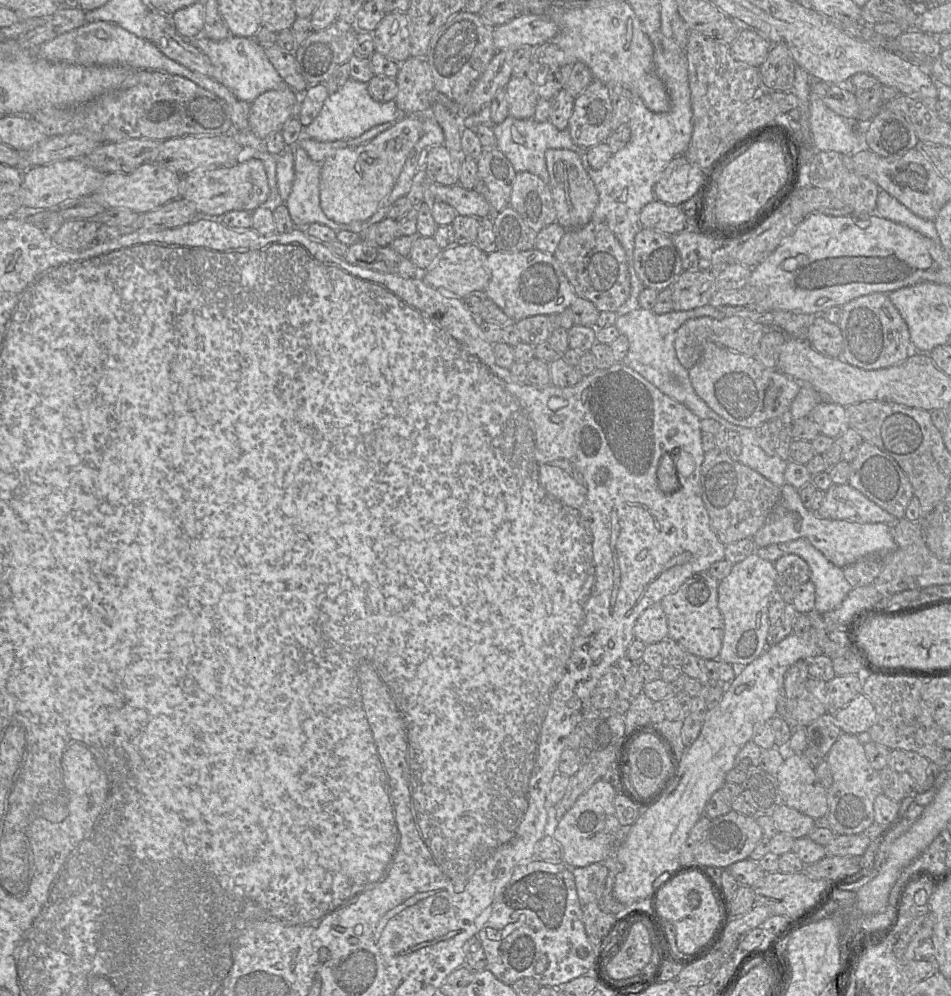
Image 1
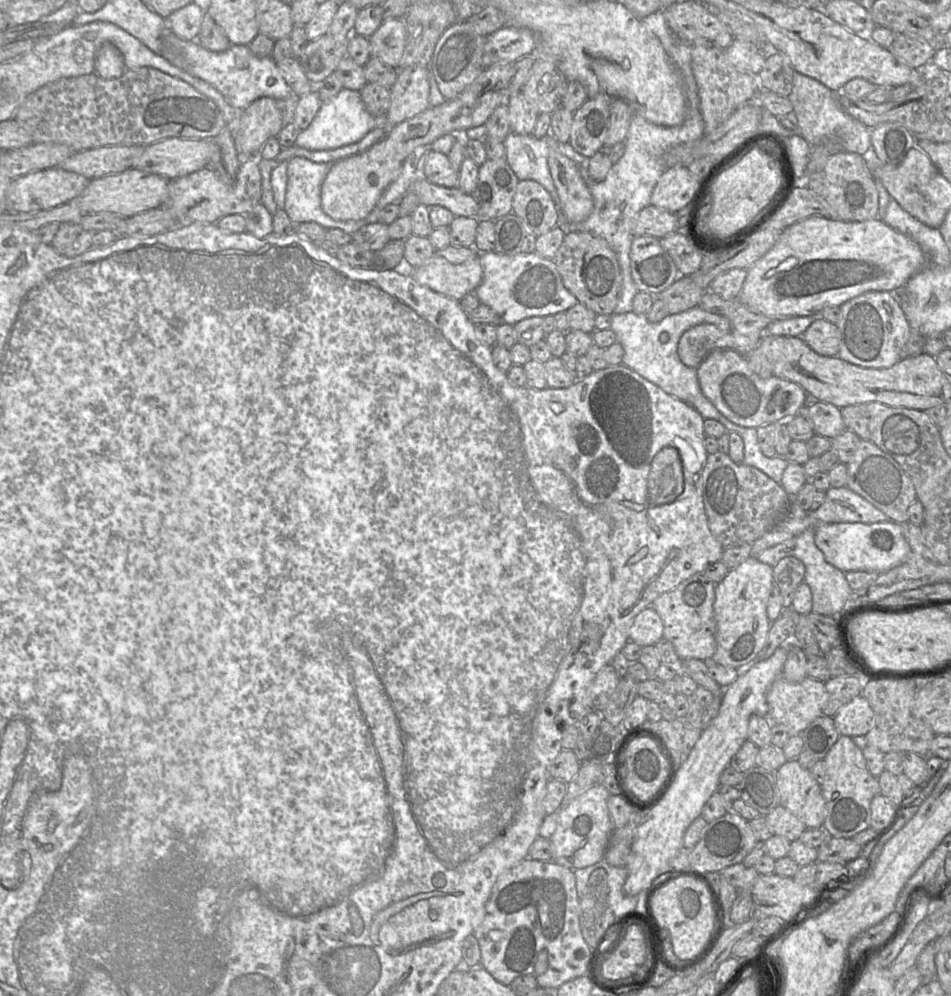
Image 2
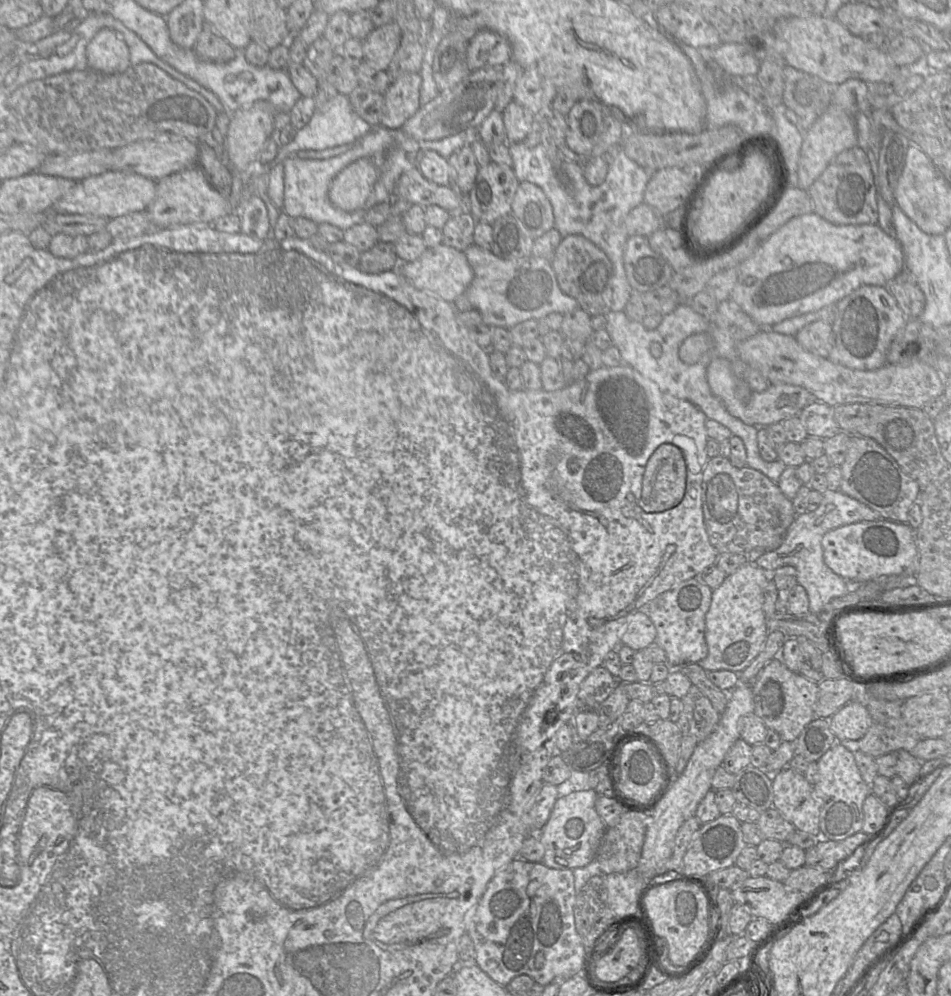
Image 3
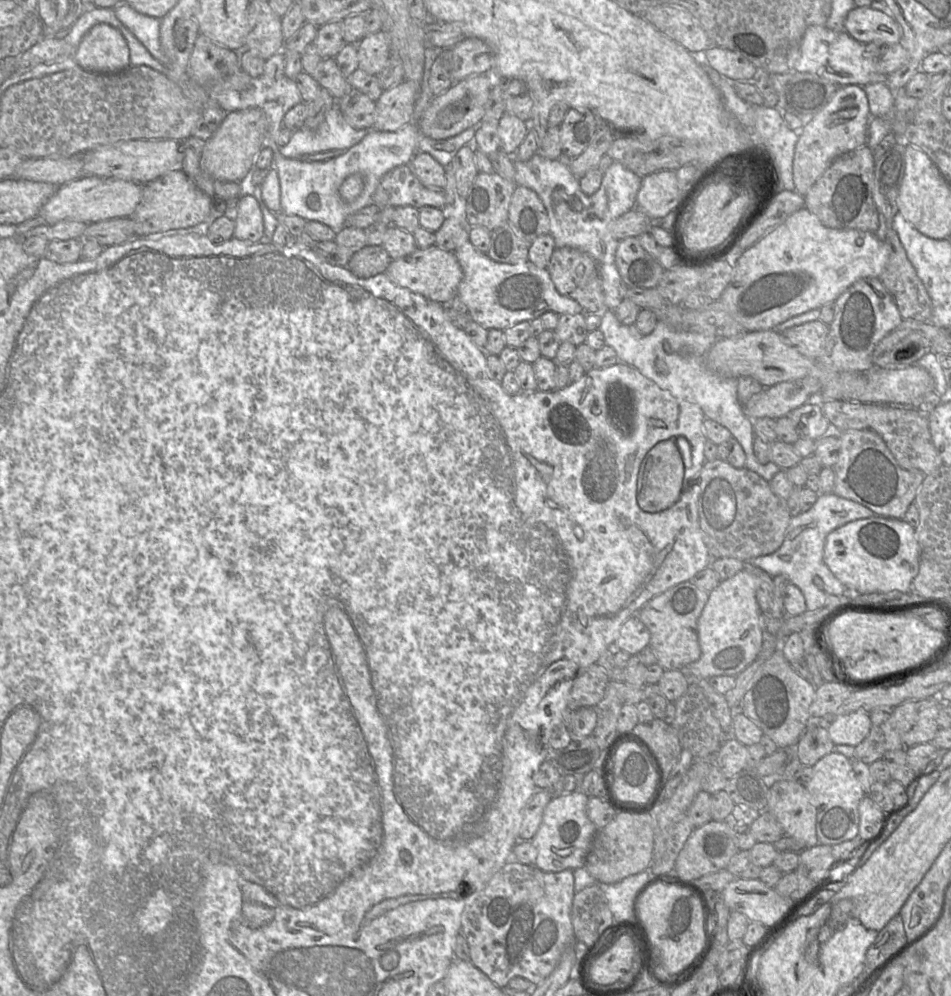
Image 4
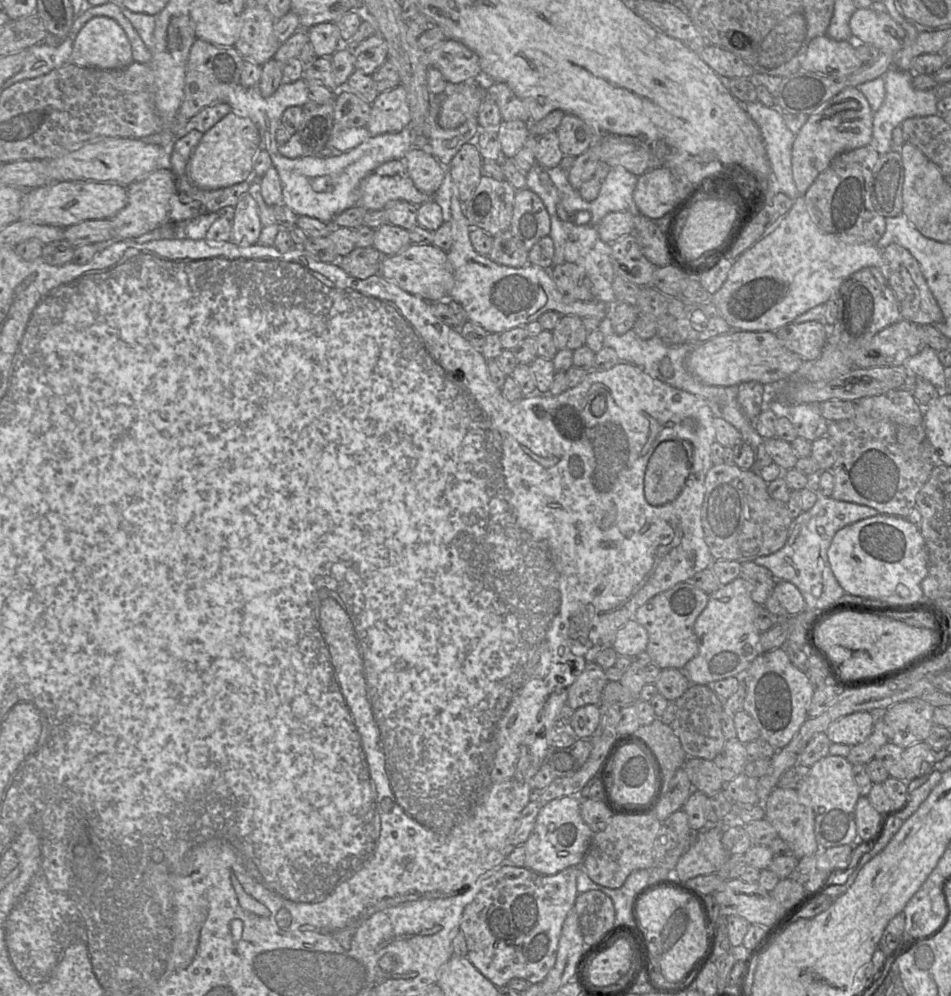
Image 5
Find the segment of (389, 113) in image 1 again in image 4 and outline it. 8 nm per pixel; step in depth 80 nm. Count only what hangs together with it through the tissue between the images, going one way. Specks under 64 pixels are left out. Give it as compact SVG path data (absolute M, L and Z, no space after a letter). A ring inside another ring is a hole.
M338 102L315 130L301 128L293 133L287 145L280 147L280 153L289 159L336 149L347 150L359 143L367 134L366 129L350 126L342 116Z

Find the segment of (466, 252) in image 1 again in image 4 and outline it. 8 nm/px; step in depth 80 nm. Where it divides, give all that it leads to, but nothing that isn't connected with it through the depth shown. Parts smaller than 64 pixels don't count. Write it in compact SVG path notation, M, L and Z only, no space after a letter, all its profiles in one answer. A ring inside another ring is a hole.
M436 245L425 249L417 248L407 256L393 259L385 273L396 284L439 304L450 304L457 296L457 290L463 277L462 268L455 253Z

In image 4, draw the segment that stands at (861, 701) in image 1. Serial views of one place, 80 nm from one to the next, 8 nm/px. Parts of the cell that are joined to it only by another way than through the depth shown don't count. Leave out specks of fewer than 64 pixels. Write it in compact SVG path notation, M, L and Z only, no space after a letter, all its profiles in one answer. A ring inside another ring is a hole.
M857 710L833 717L827 729L835 745L857 746L868 736L871 725L869 712Z

